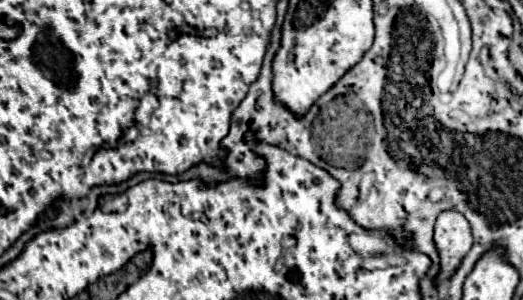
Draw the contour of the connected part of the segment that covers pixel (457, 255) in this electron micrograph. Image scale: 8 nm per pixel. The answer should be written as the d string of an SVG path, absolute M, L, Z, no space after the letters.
M451 208L439 214L435 222L435 244L441 256L441 274L437 280L447 280L473 246L471 226L461 212Z

